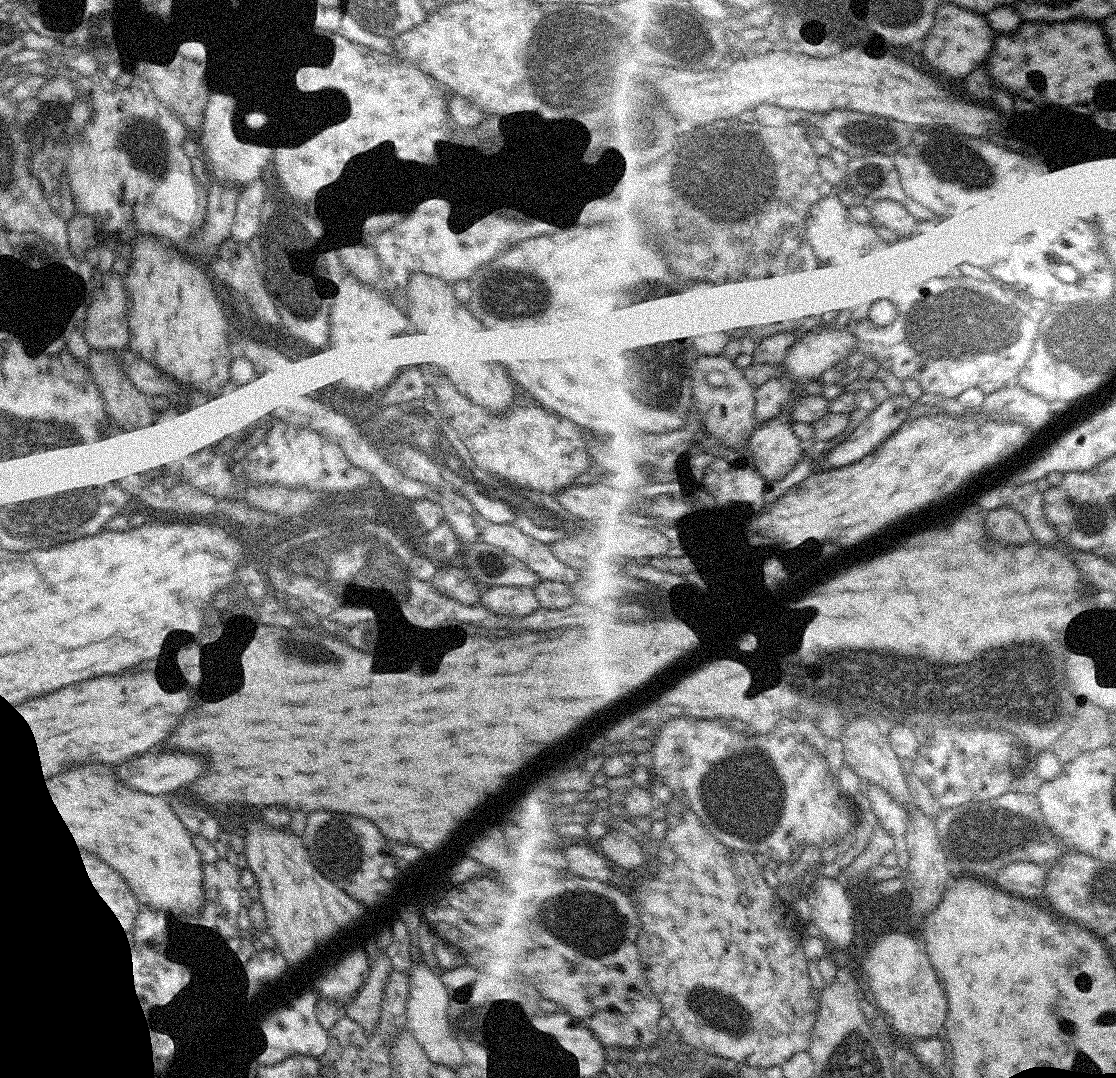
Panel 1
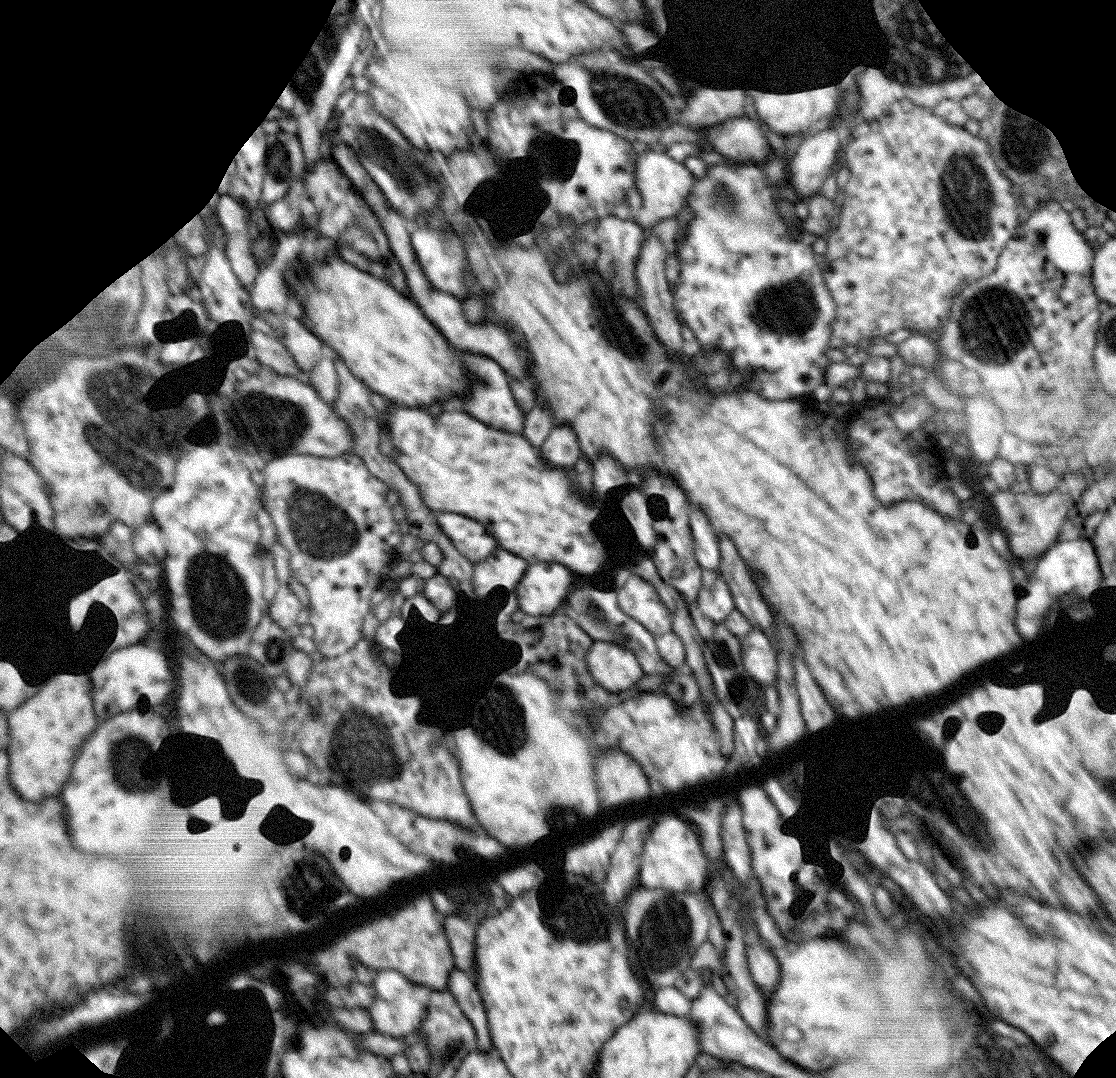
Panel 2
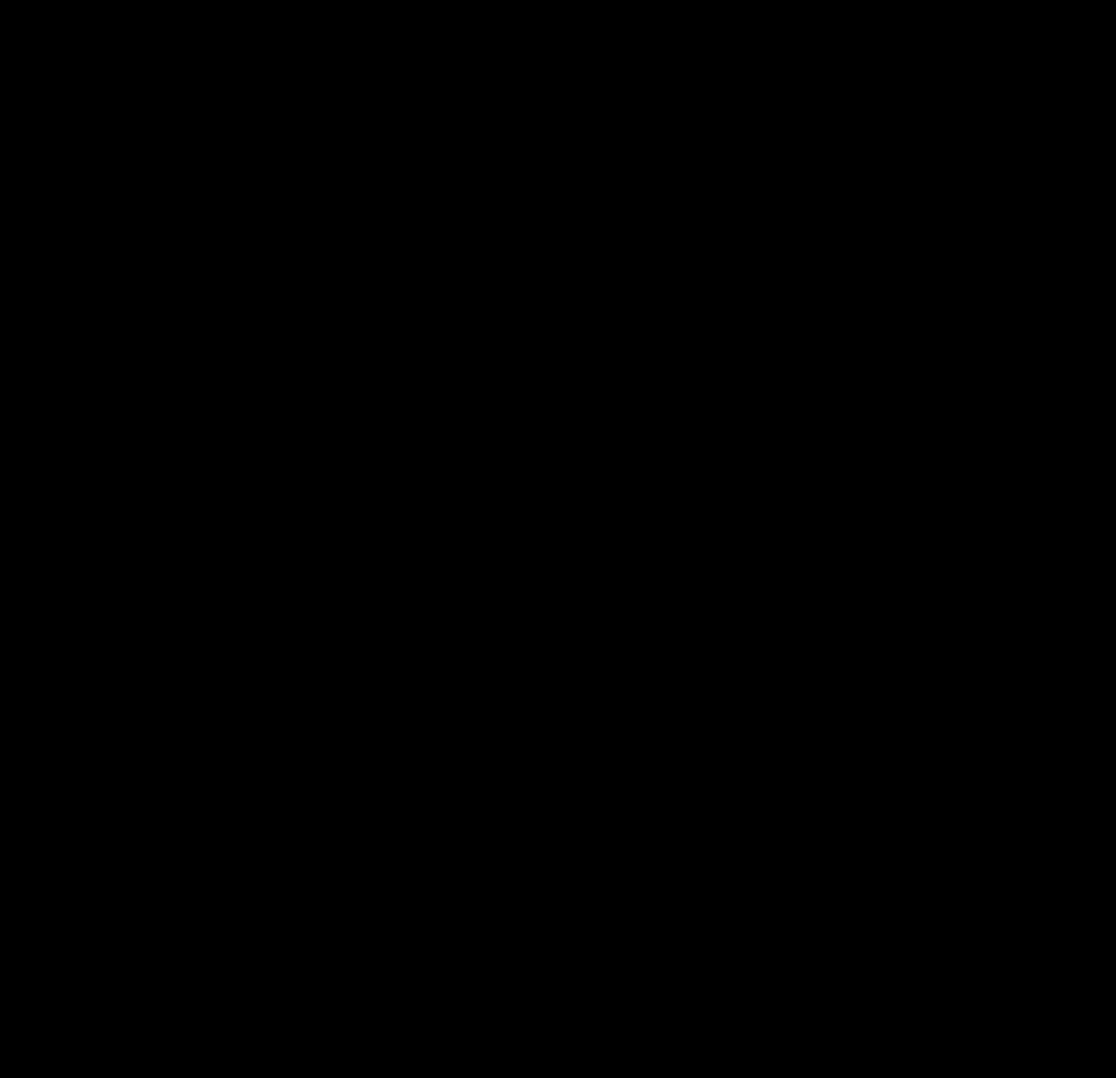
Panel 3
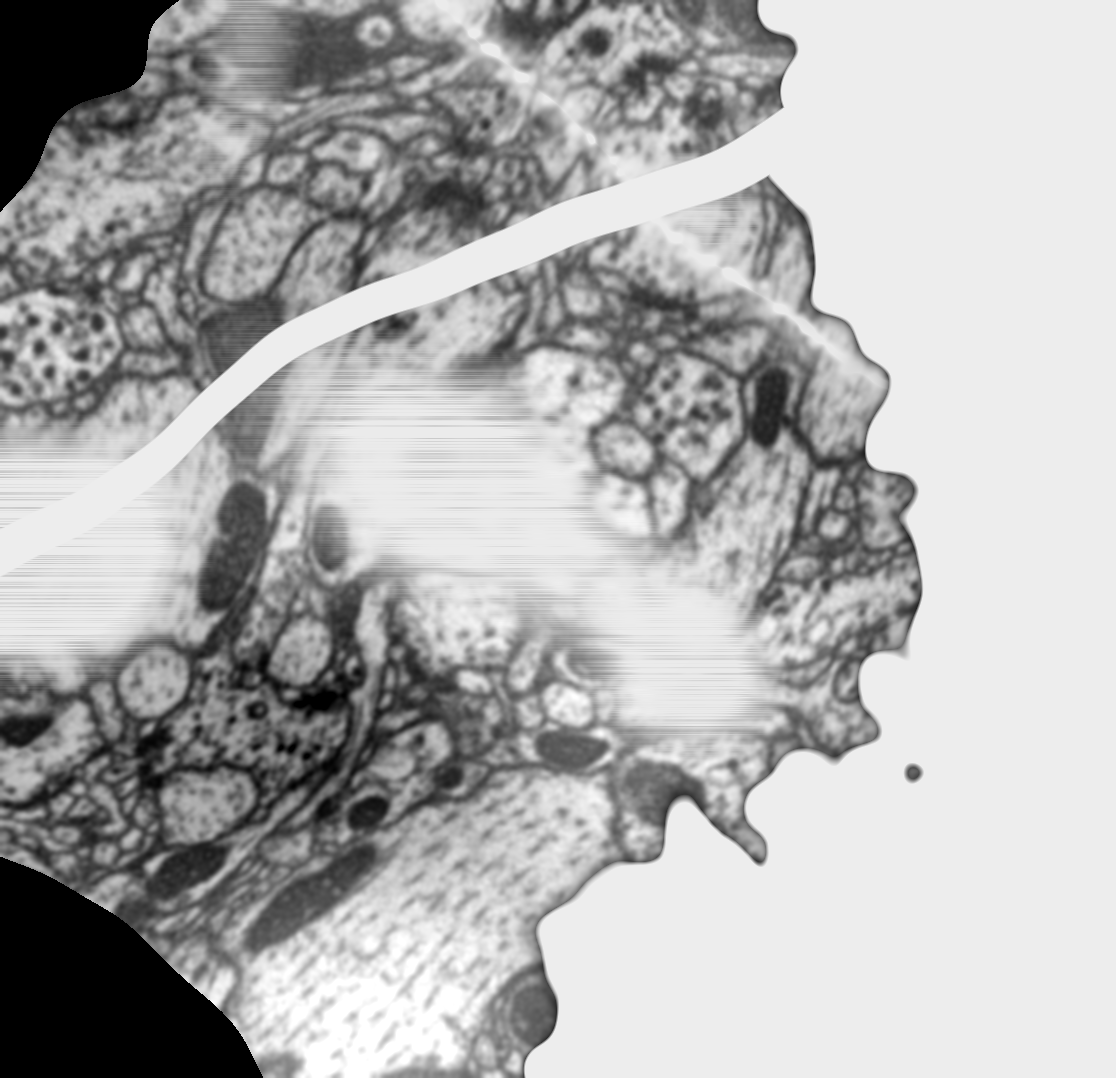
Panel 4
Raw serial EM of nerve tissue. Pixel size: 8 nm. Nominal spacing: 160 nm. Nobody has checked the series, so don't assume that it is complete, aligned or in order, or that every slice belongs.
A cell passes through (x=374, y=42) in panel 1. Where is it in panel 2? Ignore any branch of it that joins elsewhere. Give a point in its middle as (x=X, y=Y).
(x=462, y=987)

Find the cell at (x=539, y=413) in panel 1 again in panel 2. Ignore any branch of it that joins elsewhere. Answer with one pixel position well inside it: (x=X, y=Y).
(x=677, y=749)

